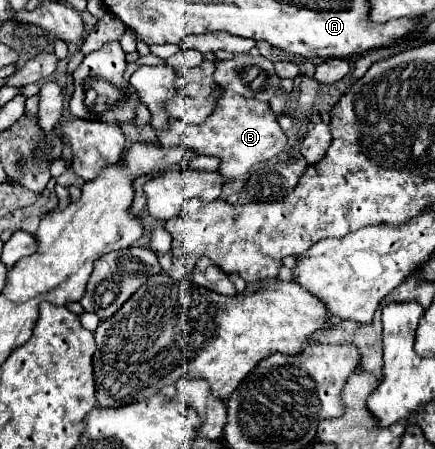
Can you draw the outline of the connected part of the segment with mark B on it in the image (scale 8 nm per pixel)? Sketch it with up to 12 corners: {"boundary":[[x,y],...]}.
{"boundary":[[225,90],[201,124],[173,120],[159,140],[219,158],[243,176],[287,148],[269,104]]}

